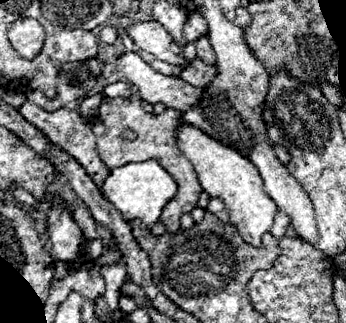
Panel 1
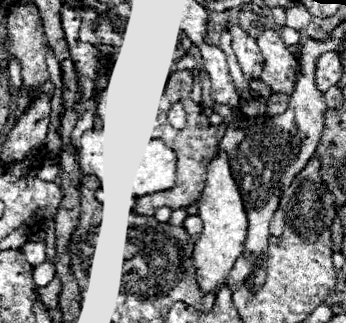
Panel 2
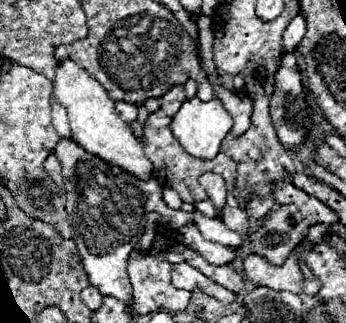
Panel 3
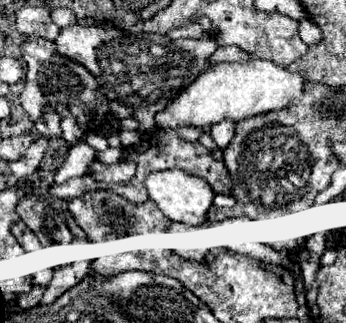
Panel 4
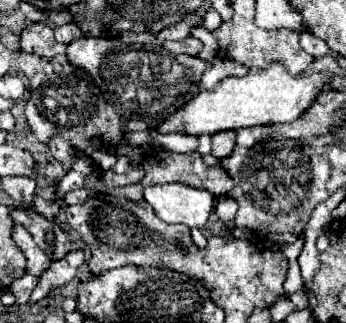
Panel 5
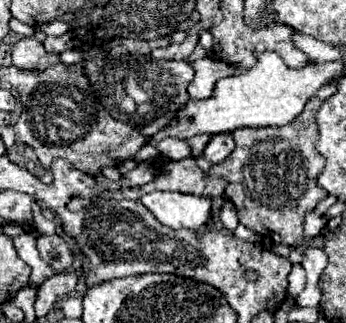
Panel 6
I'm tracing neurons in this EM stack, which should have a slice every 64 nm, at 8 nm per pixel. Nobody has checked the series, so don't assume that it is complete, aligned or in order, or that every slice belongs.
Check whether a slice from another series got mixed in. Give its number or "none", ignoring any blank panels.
none

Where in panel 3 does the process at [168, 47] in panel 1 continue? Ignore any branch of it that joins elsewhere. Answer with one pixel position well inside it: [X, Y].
[185, 275]

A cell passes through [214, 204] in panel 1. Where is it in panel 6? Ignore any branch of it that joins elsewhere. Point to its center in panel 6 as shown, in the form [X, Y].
[221, 146]

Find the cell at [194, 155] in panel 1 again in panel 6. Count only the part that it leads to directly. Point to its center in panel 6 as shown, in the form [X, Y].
[271, 95]

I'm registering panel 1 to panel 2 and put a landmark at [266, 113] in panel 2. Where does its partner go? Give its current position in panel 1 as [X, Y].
[201, 72]

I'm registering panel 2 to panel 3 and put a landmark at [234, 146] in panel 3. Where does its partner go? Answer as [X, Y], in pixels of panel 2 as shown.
[94, 119]

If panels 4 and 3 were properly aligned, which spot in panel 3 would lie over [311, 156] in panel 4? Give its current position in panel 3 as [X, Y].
[118, 22]

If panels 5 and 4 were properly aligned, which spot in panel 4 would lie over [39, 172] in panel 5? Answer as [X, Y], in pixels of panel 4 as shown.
[36, 160]

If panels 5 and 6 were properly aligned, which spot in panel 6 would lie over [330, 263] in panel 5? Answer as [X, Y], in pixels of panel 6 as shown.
[335, 258]

